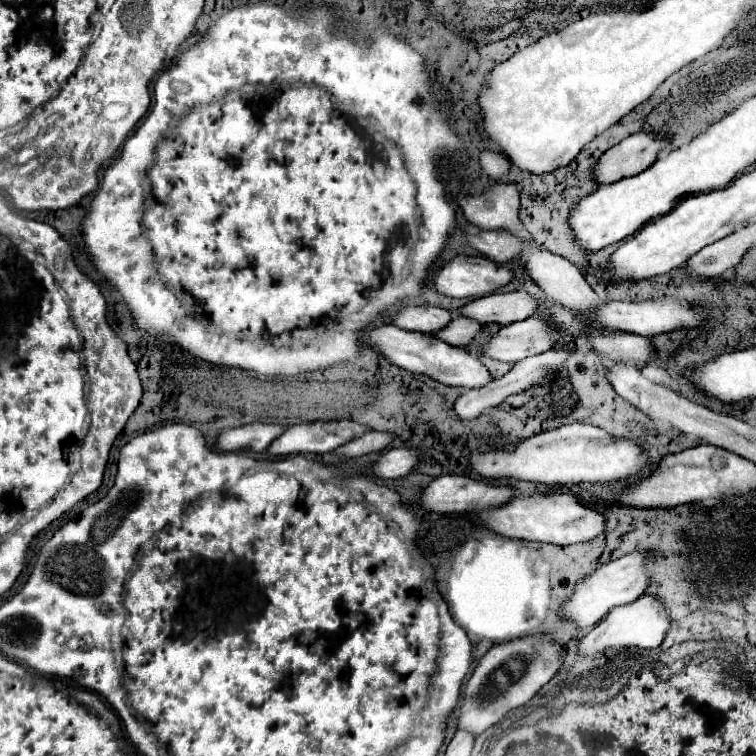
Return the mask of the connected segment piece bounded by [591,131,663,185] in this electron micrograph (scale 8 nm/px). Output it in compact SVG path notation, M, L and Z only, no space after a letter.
M635 133L601 155L601 159L591 167L591 181L595 185L605 185L637 175L655 161L661 149L663 143L651 133Z

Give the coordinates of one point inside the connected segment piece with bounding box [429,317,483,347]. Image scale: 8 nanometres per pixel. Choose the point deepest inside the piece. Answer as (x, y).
(460, 331)

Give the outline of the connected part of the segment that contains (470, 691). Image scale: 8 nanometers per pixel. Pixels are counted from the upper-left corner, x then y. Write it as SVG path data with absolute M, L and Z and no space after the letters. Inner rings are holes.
M523 637L509 643L493 645L483 659L477 663L475 671L465 683L465 695L459 701L457 729L467 729L467 733L481 735L499 719L503 719L511 709L525 705L561 665L559 647L541 637Z

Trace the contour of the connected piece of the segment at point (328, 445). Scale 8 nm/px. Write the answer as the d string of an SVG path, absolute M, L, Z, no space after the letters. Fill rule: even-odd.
M315 421L287 427L269 447L267 453L273 457L303 455L303 453L329 453L339 445L363 435L367 427L353 421Z

